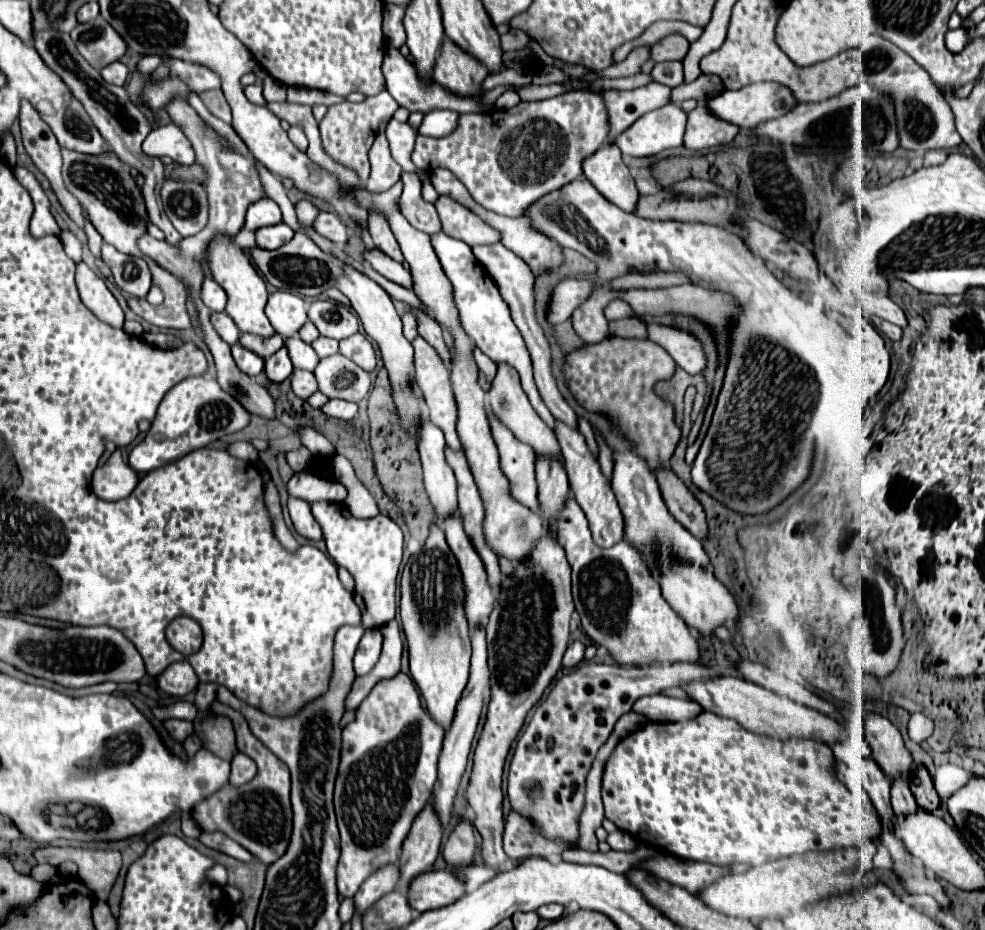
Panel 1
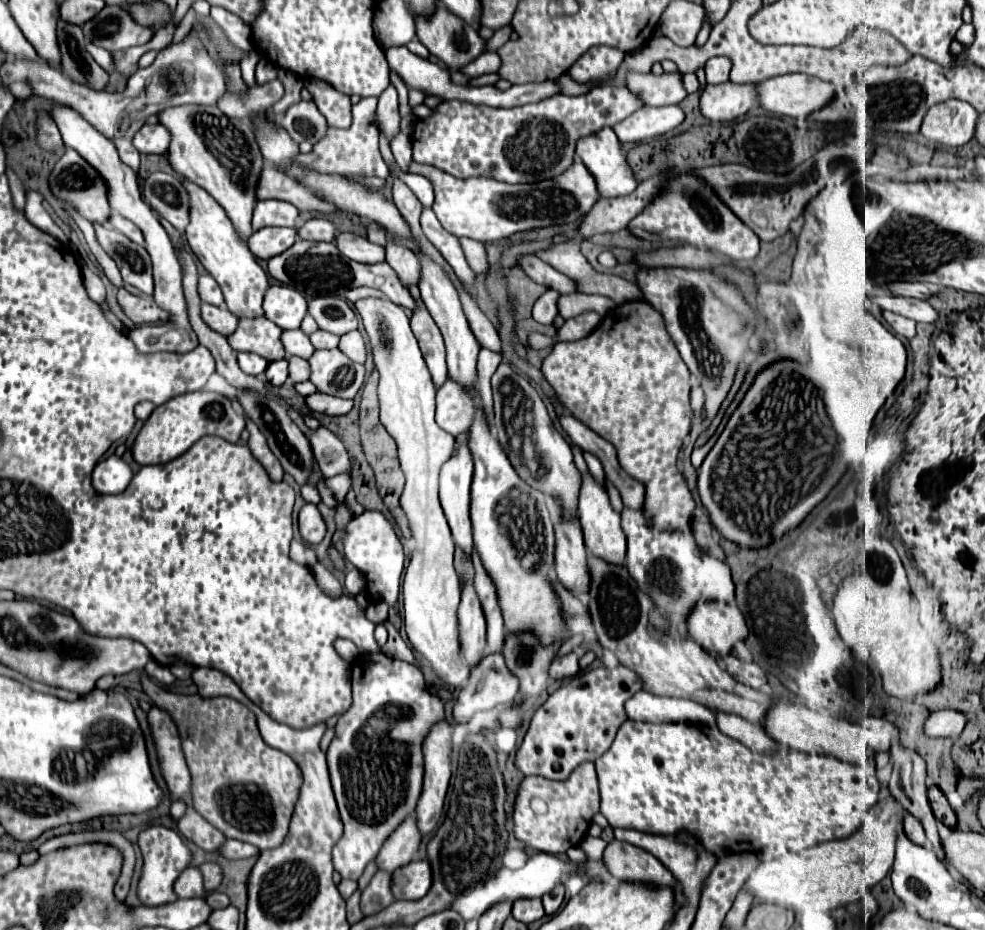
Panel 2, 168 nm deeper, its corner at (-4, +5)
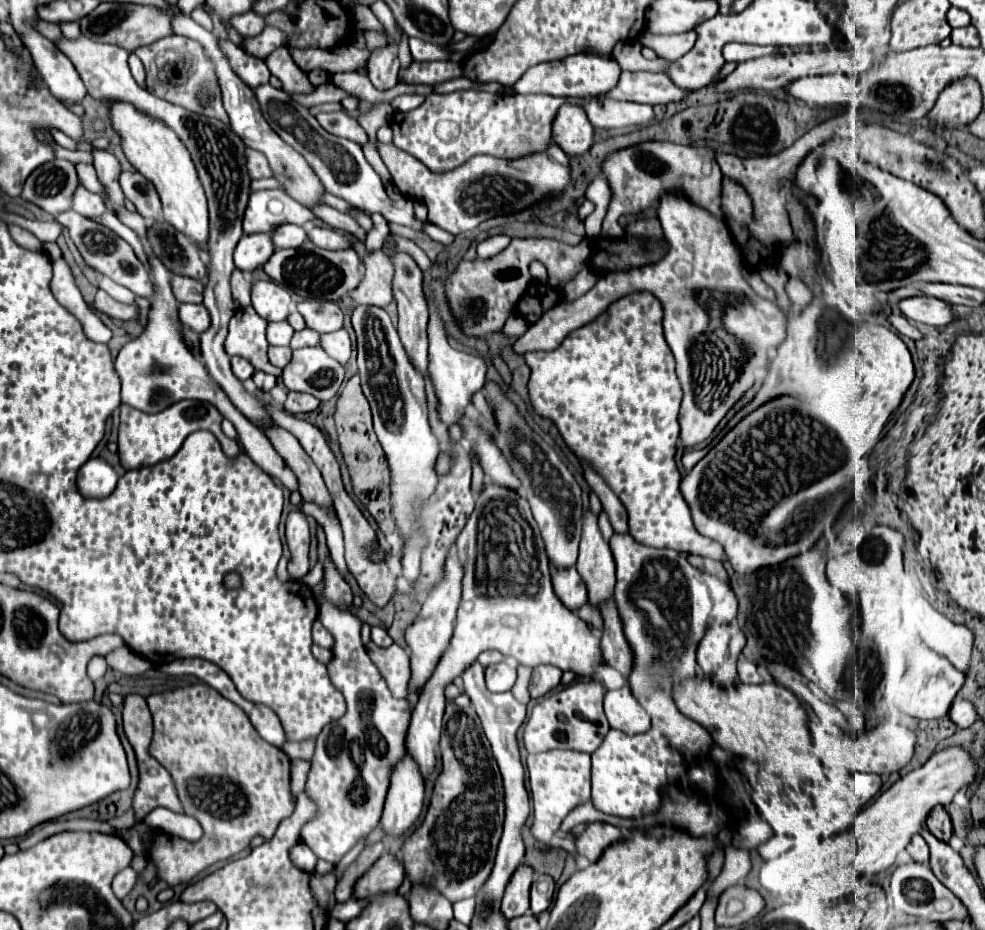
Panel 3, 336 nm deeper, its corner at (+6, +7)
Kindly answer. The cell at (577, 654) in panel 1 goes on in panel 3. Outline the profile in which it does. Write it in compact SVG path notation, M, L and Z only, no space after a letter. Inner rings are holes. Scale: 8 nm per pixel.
M539 665L533 669L531 685L529 685L529 695L531 699L539 699L559 687L561 683L561 669L551 667L551 665Z

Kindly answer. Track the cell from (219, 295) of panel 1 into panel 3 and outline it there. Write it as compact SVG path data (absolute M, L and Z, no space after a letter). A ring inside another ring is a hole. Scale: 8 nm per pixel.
M173 277L171 289L179 303L201 303L203 301L203 283L197 279Z

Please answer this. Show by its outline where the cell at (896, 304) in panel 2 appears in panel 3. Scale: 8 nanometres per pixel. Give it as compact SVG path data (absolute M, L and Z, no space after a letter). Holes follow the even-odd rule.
M927 295L909 297L899 303L899 309L907 319L935 327L943 327L955 321L955 311L951 309L951 305L937 297L927 297Z

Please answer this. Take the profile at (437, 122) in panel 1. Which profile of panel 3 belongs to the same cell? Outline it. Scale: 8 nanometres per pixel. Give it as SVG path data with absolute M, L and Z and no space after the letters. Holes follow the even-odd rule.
M405 93L405 95L397 95L393 101L391 101L391 107L395 111L411 111L415 107L419 107L423 103L423 95L417 95L417 93Z

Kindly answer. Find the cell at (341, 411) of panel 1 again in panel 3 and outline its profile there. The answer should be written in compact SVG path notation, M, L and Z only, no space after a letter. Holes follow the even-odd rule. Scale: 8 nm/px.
M289 393L287 401L285 401L285 409L293 415L297 413L307 413L319 407L319 401L311 395L303 395L303 393Z

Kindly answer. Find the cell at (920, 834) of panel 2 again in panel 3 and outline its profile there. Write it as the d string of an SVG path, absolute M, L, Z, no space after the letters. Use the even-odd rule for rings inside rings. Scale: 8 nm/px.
M919 835L913 837L913 841L907 847L907 853L911 855L913 861L919 861L919 863L927 863L929 861L929 847L927 847L925 839L919 837Z

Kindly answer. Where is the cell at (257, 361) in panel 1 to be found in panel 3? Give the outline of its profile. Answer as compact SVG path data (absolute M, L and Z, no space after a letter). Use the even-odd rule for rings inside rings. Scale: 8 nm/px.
M231 357L231 367L233 367L233 373L239 381L245 381L255 373L253 365L249 365L249 361L245 361L241 357Z

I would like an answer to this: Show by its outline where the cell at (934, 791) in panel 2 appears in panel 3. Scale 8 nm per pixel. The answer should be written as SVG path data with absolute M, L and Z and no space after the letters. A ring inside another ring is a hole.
M941 807L941 809L935 809L929 817L927 817L927 829L941 841L949 841L951 835L953 835L953 825L951 825L951 819L947 815L947 811Z

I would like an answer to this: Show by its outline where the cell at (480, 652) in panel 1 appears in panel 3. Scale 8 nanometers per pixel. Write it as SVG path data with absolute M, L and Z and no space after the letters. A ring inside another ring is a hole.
M497 663L485 669L485 681L487 681L487 689L493 693L503 693L509 691L515 685L517 679L517 671L513 667L509 667L507 663Z

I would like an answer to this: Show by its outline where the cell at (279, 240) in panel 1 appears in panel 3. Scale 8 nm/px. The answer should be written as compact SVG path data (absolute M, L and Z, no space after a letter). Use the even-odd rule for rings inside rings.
M269 233L243 235L235 249L235 267L239 271L255 271L273 255L273 243L269 241Z

